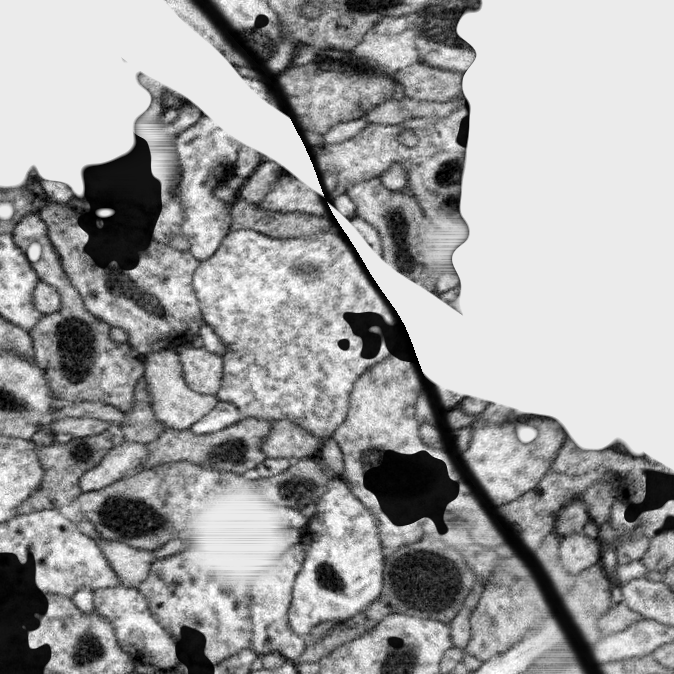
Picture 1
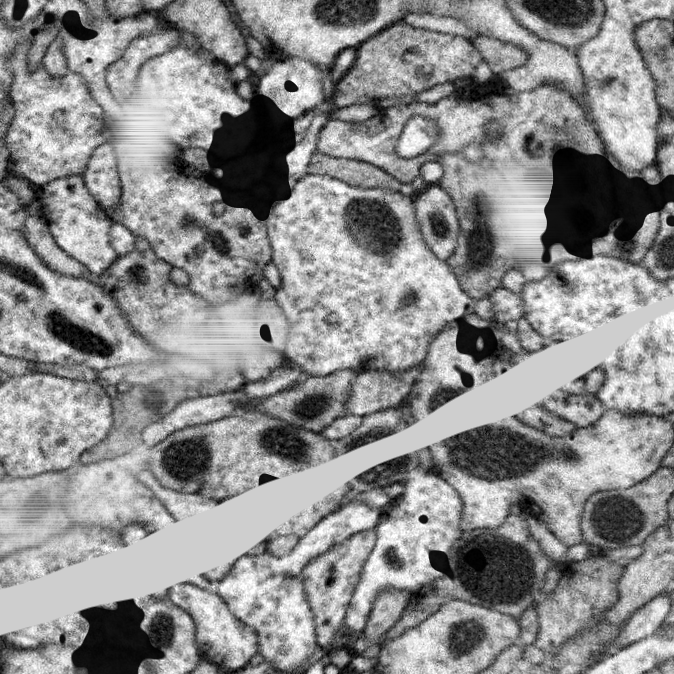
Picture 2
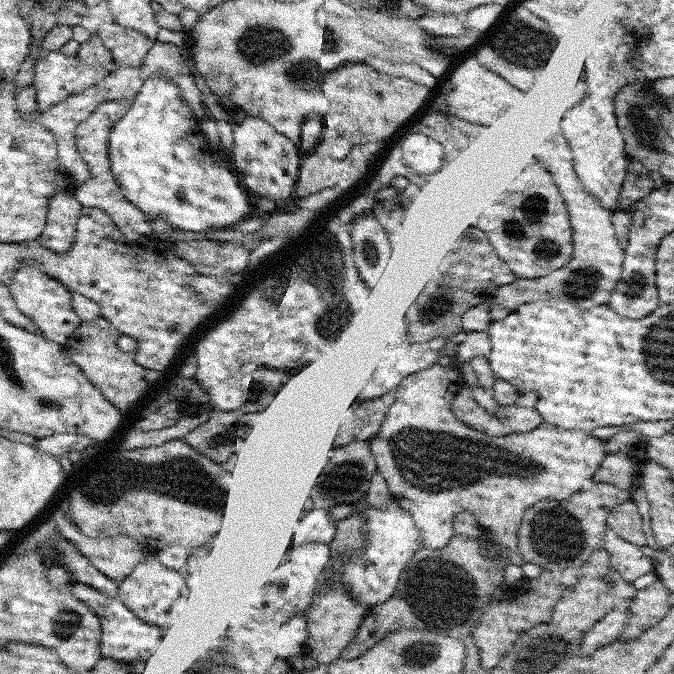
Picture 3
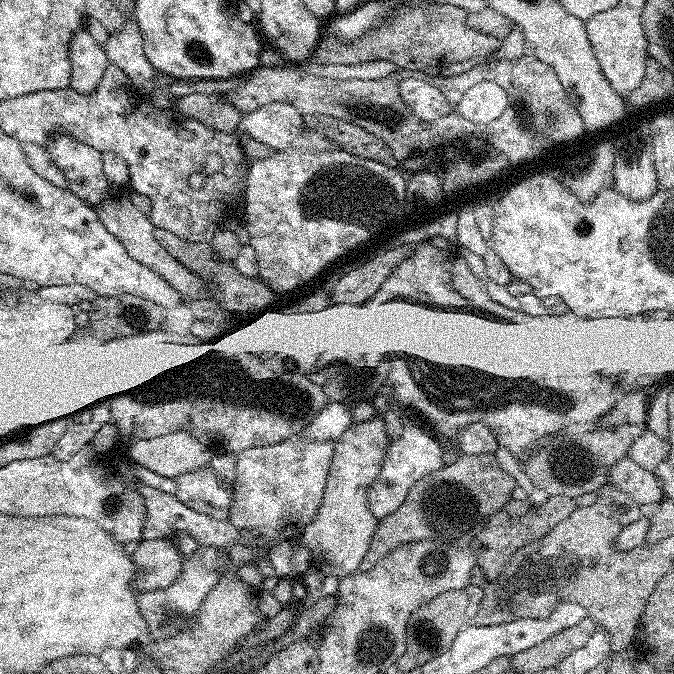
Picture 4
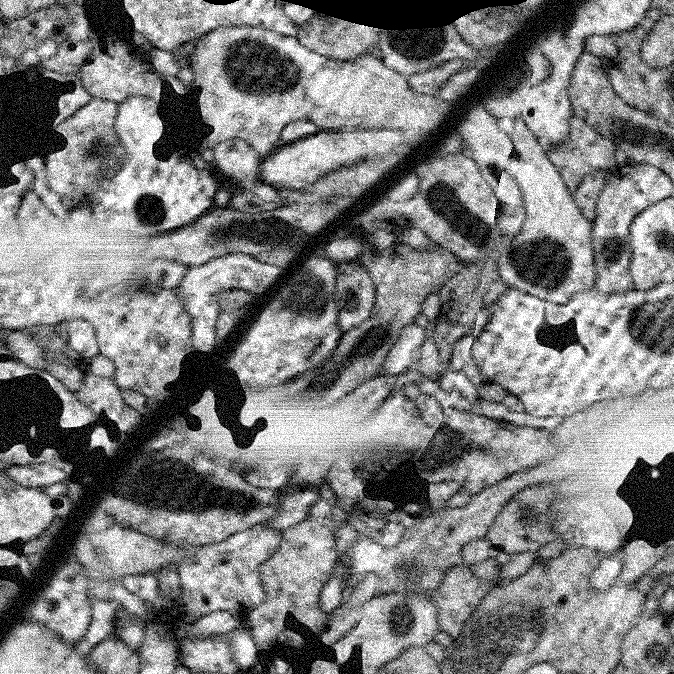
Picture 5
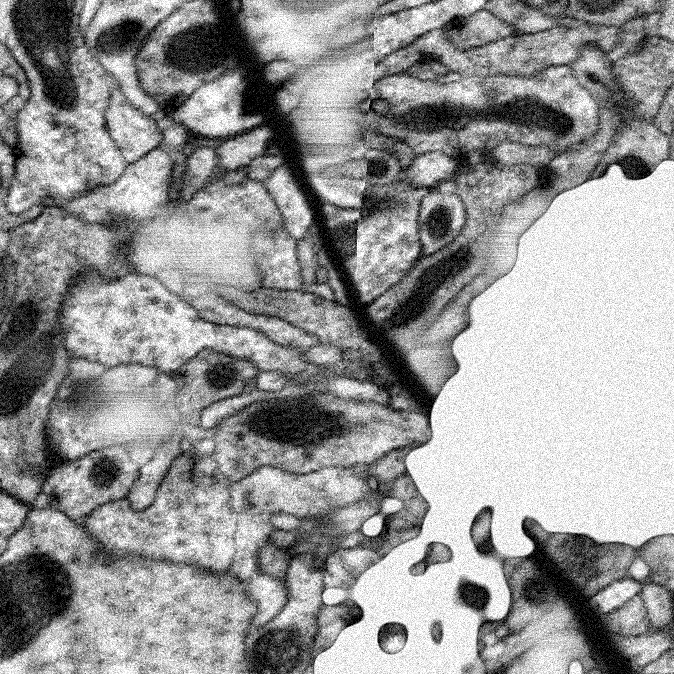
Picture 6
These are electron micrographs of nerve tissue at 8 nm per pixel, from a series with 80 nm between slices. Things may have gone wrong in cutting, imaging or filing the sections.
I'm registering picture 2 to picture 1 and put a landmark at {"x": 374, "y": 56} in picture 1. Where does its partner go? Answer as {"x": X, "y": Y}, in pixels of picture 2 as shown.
{"x": 456, "y": 19}

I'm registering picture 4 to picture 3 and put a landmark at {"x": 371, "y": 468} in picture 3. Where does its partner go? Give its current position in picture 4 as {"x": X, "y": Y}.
{"x": 379, "y": 374}

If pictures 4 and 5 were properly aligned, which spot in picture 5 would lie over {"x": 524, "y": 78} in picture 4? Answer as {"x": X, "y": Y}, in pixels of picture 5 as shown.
{"x": 442, "y": 167}

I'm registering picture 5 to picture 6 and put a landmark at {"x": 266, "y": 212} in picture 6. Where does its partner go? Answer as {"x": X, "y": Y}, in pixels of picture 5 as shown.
{"x": 171, "y": 319}

